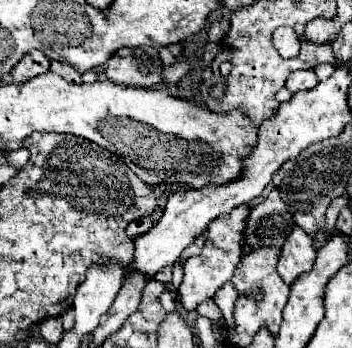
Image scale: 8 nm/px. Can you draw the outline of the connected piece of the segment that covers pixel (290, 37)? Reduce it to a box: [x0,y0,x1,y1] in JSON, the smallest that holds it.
[273,27,299,57]

